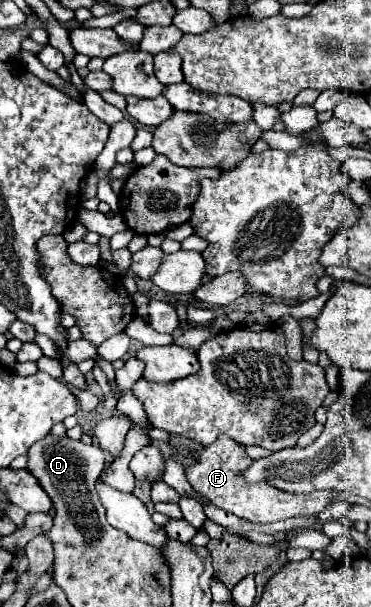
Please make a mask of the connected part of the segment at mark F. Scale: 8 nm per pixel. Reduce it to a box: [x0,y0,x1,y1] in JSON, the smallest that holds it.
[186,434,334,524]

